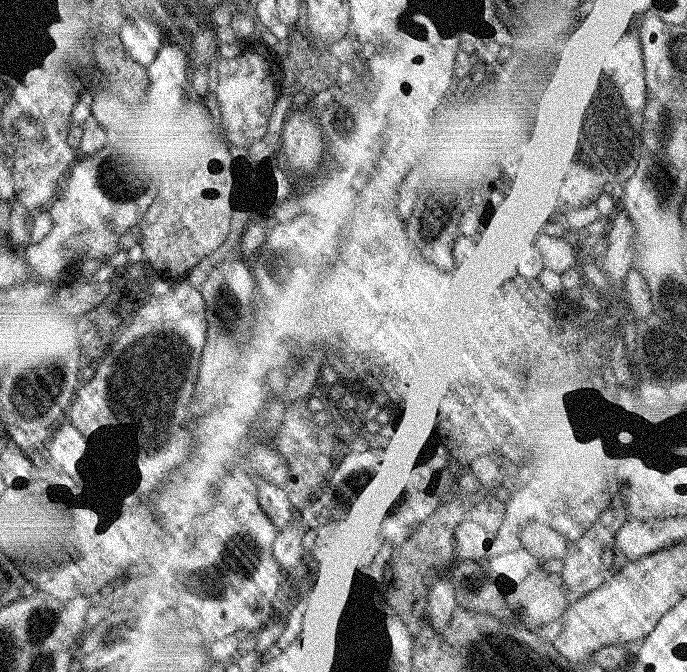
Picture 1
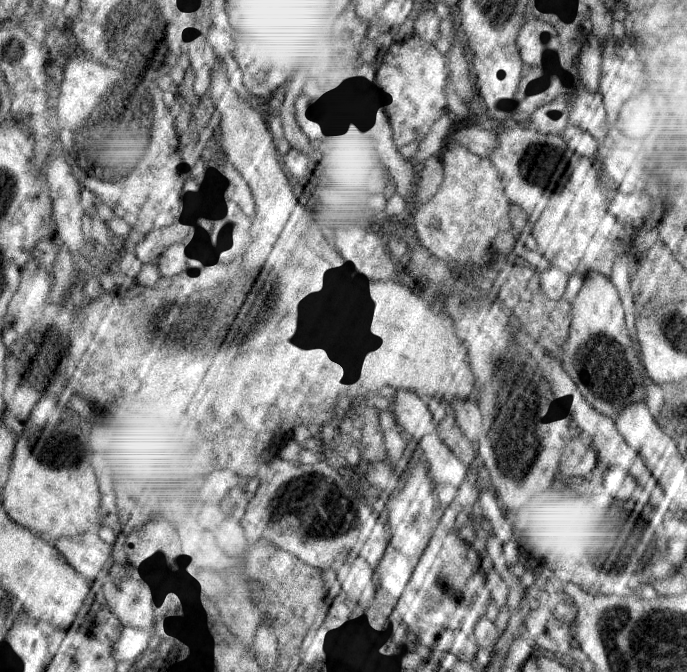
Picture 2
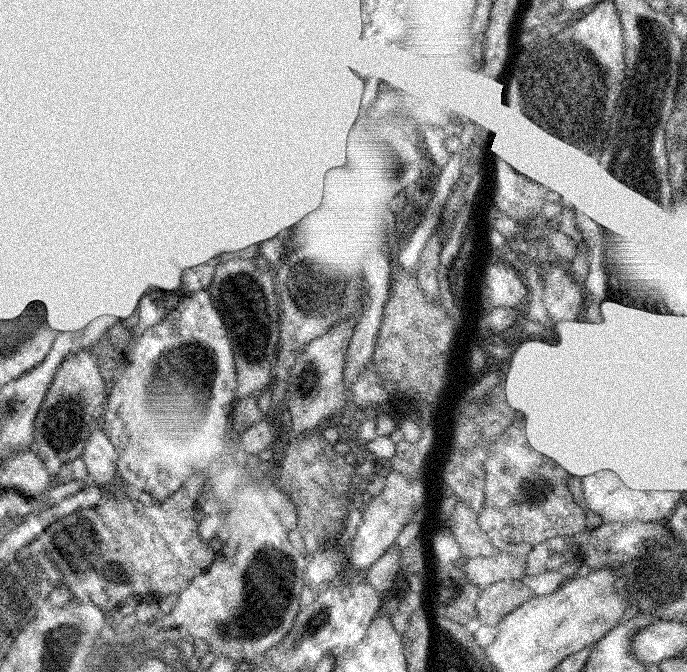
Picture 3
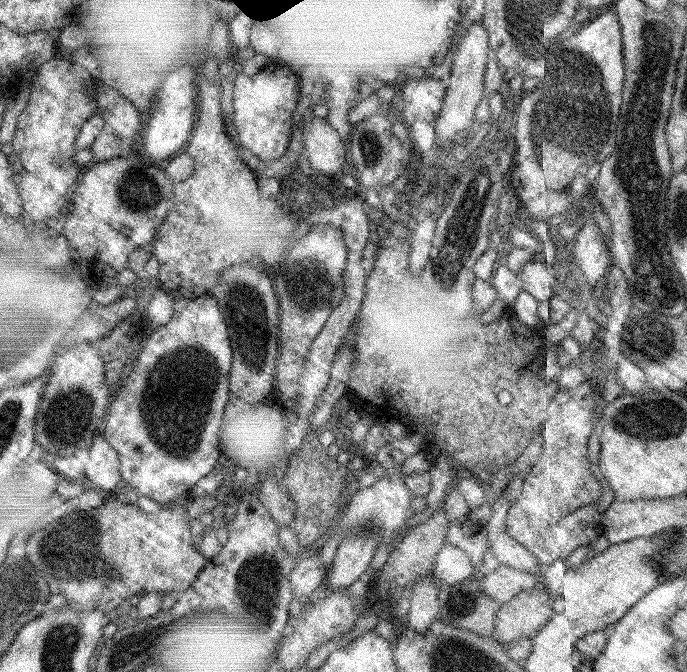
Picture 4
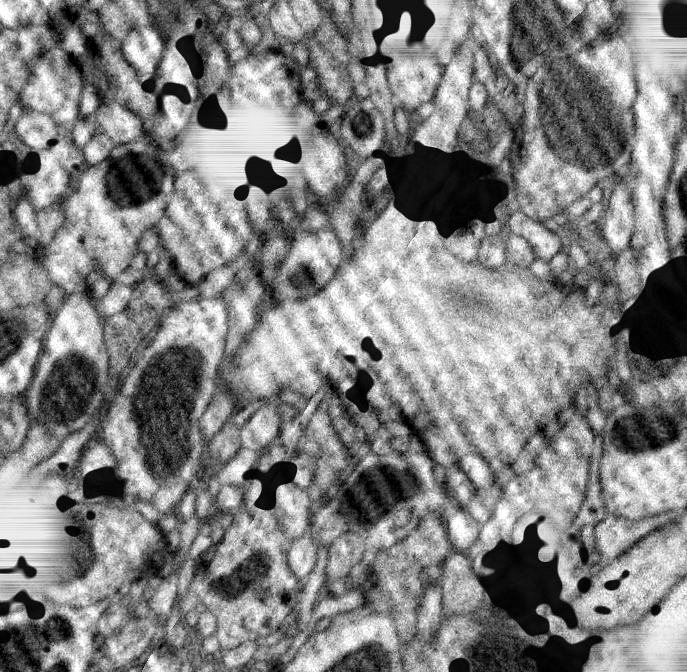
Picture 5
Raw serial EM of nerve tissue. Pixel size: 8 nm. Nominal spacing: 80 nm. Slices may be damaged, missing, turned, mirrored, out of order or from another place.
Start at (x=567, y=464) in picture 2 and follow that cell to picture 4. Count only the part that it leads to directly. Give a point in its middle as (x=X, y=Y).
(x=104, y=472)

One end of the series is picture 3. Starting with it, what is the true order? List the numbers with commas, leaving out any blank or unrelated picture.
3, 4, 1, 5, 2

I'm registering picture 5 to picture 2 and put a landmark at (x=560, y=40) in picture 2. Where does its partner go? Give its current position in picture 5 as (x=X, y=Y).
(x=118, y=51)

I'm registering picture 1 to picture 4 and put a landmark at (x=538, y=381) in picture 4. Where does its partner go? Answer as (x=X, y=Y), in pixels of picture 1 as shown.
(x=556, y=359)

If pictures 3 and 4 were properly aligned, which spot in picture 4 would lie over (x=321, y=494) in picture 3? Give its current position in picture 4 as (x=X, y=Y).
(x=314, y=496)

